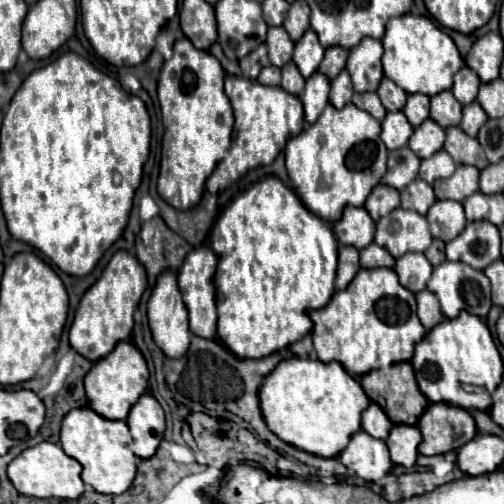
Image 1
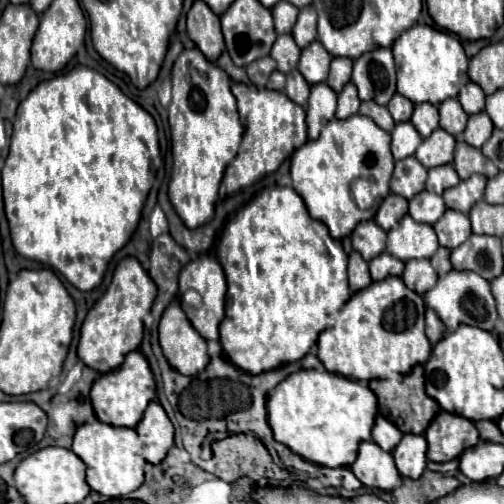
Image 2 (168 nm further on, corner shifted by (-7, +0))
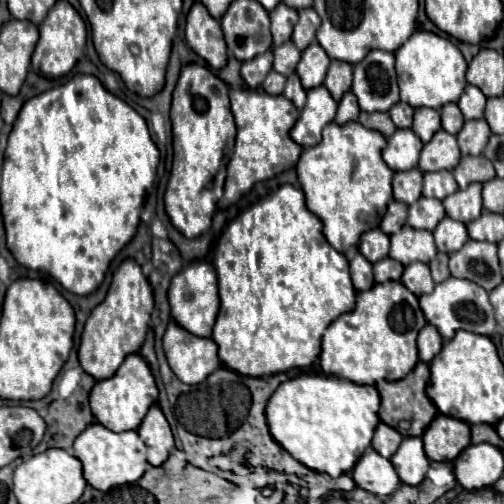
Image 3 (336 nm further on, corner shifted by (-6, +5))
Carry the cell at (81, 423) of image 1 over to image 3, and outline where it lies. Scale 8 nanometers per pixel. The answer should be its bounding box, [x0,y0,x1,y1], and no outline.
[73,422,147,490]

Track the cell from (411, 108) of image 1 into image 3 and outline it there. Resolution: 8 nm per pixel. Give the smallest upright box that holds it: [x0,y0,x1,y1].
[413,108,441,142]

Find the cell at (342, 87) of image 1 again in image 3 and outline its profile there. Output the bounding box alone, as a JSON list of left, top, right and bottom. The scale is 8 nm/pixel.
[335,92,359,124]

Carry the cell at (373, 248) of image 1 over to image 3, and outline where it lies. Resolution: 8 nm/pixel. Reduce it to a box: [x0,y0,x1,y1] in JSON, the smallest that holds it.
[373,258,403,282]

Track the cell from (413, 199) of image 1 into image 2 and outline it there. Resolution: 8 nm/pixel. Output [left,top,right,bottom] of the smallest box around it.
[408,191,446,225]

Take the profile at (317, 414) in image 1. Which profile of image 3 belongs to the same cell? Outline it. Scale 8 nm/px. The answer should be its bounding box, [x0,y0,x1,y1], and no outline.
[265,374,379,478]

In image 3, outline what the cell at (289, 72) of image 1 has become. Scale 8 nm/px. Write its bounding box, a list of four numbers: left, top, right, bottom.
[283,74,305,110]

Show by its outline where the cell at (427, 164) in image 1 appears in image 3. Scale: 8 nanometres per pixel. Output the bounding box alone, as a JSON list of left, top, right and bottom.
[423,170,459,200]

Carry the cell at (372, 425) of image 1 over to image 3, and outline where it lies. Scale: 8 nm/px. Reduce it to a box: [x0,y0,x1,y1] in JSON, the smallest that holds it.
[371,424,403,458]

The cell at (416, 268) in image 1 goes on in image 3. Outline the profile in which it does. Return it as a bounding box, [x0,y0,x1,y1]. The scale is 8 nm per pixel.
[401,262,435,296]

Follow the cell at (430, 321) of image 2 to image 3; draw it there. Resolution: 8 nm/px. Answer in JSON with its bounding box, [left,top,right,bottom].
[417,324,443,362]

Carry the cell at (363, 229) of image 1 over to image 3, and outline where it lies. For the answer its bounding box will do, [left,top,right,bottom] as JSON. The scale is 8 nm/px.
[359,228,389,262]

